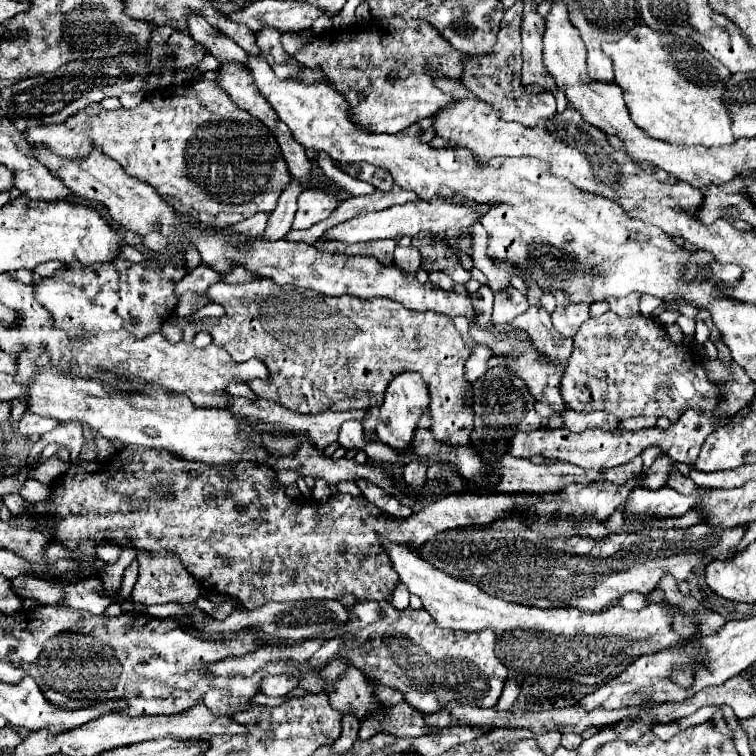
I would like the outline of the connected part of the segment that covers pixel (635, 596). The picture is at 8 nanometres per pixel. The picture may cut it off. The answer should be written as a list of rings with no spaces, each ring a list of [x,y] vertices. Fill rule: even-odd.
[[[626,593],[624,597],[618,599],[618,605],[622,605],[622,607],[628,609],[628,611],[640,611],[642,607],[648,605],[646,599],[648,599],[648,597],[642,595],[642,593]]]

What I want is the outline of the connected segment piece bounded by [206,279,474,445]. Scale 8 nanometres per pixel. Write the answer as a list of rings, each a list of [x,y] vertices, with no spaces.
[[[268,279],[238,285],[220,281],[212,285],[206,295],[226,309],[220,323],[208,327],[214,343],[220,343],[234,361],[248,361],[256,357],[266,363],[270,381],[256,379],[248,383],[260,399],[274,401],[296,413],[320,413],[322,409],[370,409],[380,407],[380,401],[384,401],[384,389],[396,373],[412,369],[422,375],[432,395],[430,417],[434,437],[448,445],[470,445],[474,411],[464,407],[464,363],[470,353],[450,317],[432,311],[410,311],[388,299],[358,299],[352,295],[324,297],[306,289],[280,287]]]

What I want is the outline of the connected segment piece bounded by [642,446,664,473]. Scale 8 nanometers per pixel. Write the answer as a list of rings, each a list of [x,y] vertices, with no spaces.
[[[651,446],[642,452],[642,472],[645,473],[652,466],[653,462],[660,457],[664,452],[658,447]]]

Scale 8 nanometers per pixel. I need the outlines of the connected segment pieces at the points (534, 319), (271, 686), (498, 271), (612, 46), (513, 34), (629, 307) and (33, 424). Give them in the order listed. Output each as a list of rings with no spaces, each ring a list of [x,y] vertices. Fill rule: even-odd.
[[[520,269],[520,271],[524,275],[524,279],[528,281],[526,297],[528,297],[530,309],[526,313],[522,313],[520,317],[516,317],[510,324],[516,325],[518,329],[524,329],[532,337],[532,341],[540,349],[540,353],[544,353],[550,361],[566,363],[572,353],[572,339],[560,335],[554,329],[550,315],[540,305],[540,297],[542,297],[540,287],[528,277],[528,273],[524,269]]]
[[[266,675],[260,683],[260,691],[268,697],[282,697],[290,693],[298,685],[296,679],[286,677],[286,675]]]
[[[474,225],[470,227],[470,235],[474,239],[474,267],[478,267],[490,281],[490,289],[494,293],[502,291],[508,287],[508,281],[512,277],[512,265],[508,263],[492,263],[486,257],[486,231],[482,225]]]
[[[636,25],[624,39],[606,43],[606,55],[614,61],[614,83],[624,91],[624,101],[628,105],[632,121],[650,137],[682,145],[724,145],[736,141],[730,131],[732,119],[722,99],[724,83],[732,75],[718,59],[700,49],[696,43],[682,37],[676,39],[674,35],[658,33],[648,25]]]
[[[516,1],[502,17],[498,41],[494,47],[494,53],[472,57],[466,55],[464,59],[464,75],[462,85],[468,87],[476,97],[480,97],[484,103],[490,103],[502,113],[504,121],[520,121],[524,125],[538,125],[542,119],[548,119],[556,113],[556,99],[554,95],[528,95],[524,87],[520,87],[520,23],[522,23],[522,9],[524,1]]]
[[[632,293],[628,297],[610,297],[608,299],[610,311],[618,313],[620,317],[630,315],[630,313],[640,313],[638,311],[638,299],[640,299],[640,293]]]
[[[24,413],[22,419],[20,419],[20,423],[18,423],[18,433],[24,435],[24,437],[28,437],[28,435],[44,435],[44,433],[52,431],[56,425],[58,425],[56,419]]]

